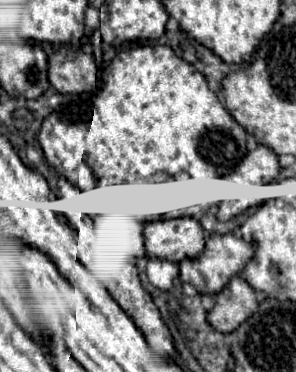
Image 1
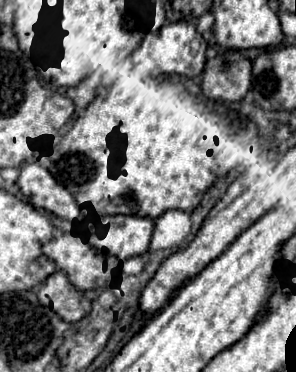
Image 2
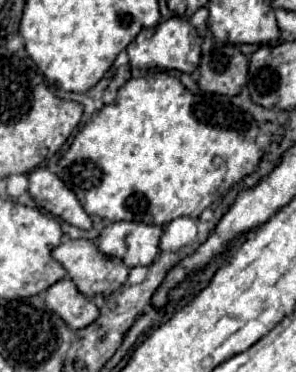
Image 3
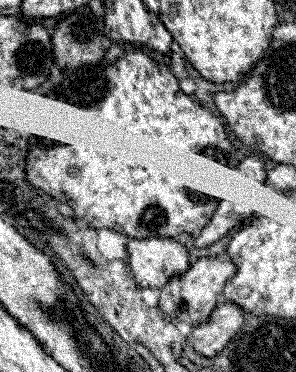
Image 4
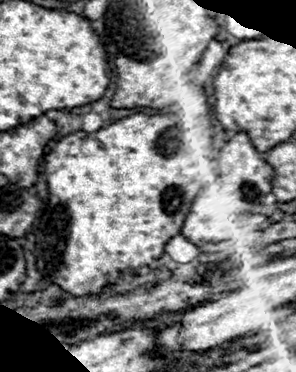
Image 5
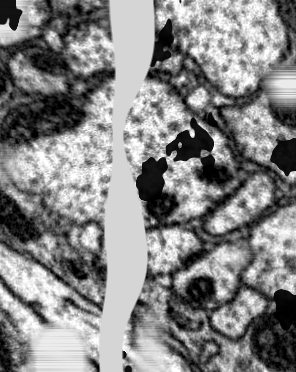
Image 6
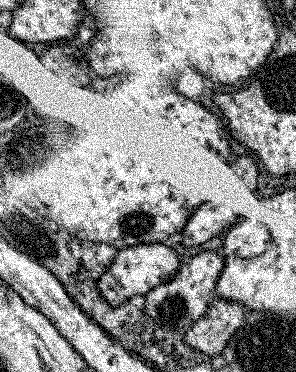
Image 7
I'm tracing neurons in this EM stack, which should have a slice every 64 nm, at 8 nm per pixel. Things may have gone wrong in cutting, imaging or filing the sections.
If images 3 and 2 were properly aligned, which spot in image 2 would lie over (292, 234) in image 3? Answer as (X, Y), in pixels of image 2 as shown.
(287, 228)

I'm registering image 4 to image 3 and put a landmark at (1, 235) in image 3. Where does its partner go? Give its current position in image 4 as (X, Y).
(291, 246)

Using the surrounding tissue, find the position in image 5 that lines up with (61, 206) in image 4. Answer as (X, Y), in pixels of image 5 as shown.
(120, 273)

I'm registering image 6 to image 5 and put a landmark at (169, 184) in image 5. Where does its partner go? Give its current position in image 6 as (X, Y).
(175, 195)

